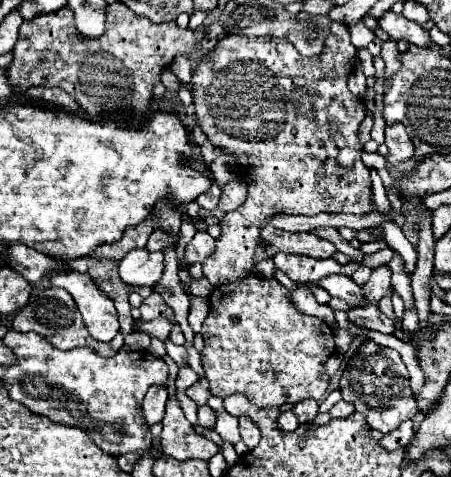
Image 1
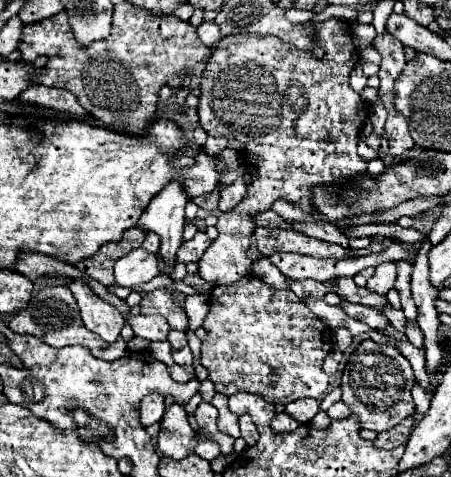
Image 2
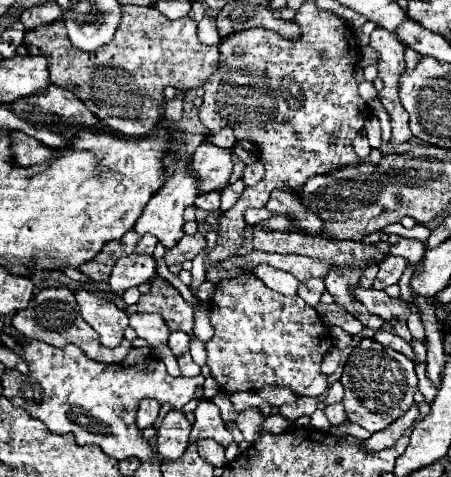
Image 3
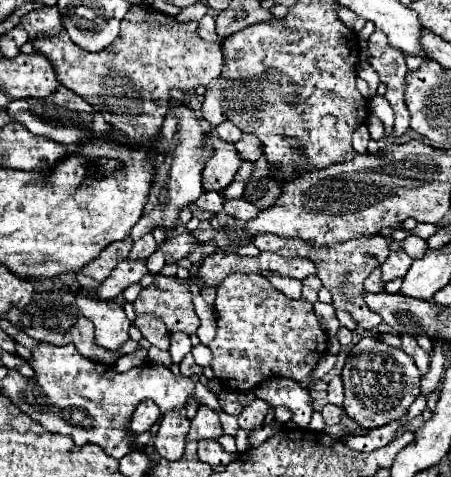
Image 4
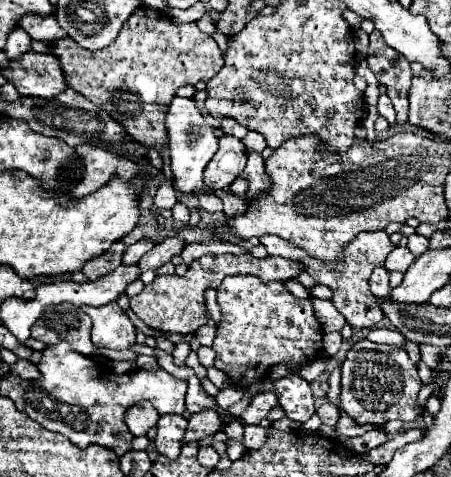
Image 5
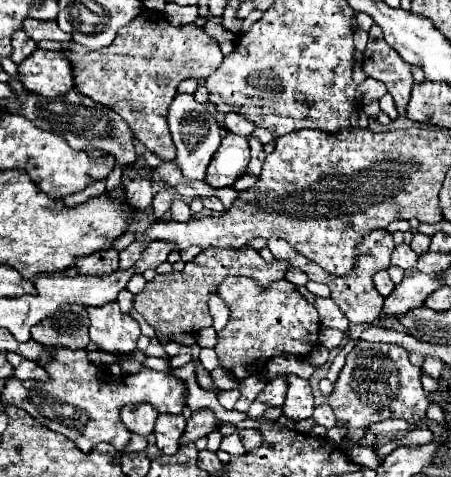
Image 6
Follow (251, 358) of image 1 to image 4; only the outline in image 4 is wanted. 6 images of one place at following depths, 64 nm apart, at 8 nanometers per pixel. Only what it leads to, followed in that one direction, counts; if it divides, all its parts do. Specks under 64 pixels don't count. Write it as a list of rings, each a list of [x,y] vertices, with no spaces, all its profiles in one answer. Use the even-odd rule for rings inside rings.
[[[230,274],[224,278],[224,282],[216,288],[216,322],[218,332],[216,338],[208,344],[212,350],[212,370],[222,380],[222,384],[230,390],[252,390],[260,382],[272,378],[272,376],[284,376],[298,380],[306,388],[314,390],[326,390],[328,384],[324,380],[312,380],[310,372],[318,364],[320,356],[326,352],[328,334],[320,328],[312,304],[308,300],[290,300],[280,290],[276,290],[264,276],[260,274]]]

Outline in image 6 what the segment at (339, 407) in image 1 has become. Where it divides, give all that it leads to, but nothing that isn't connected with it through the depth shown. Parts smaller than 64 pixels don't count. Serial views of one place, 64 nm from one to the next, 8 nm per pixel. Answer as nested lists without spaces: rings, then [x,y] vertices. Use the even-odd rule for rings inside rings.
[[[328,404],[314,408],[312,418],[316,420],[316,424],[320,424],[320,426],[324,426],[324,428],[332,428],[332,426],[336,426],[336,416],[334,416],[334,412],[332,412],[332,408],[330,408]]]

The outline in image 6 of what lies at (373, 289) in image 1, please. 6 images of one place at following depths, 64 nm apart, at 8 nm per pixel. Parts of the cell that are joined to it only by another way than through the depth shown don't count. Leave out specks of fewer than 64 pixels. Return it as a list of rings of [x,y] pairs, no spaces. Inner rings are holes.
[[[398,244],[396,250],[392,252],[392,264],[400,266],[404,270],[416,266],[416,260],[418,260],[418,256],[416,256],[416,252],[412,252],[412,248],[408,244]]]

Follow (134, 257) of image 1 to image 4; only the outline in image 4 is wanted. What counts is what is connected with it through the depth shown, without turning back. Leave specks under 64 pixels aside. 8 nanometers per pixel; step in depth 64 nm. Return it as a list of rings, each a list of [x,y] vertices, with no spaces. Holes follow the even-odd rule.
[[[122,260],[112,272],[110,276],[88,296],[96,298],[96,300],[114,300],[116,296],[120,296],[130,284],[140,282],[140,278],[148,272],[144,260]]]

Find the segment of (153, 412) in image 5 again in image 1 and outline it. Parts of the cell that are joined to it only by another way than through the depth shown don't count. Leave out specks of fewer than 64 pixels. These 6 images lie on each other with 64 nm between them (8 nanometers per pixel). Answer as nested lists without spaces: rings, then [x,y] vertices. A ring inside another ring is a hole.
[[[150,388],[146,392],[146,398],[142,402],[142,414],[144,414],[148,426],[152,426],[164,418],[166,400],[168,400],[168,394],[164,388]]]

